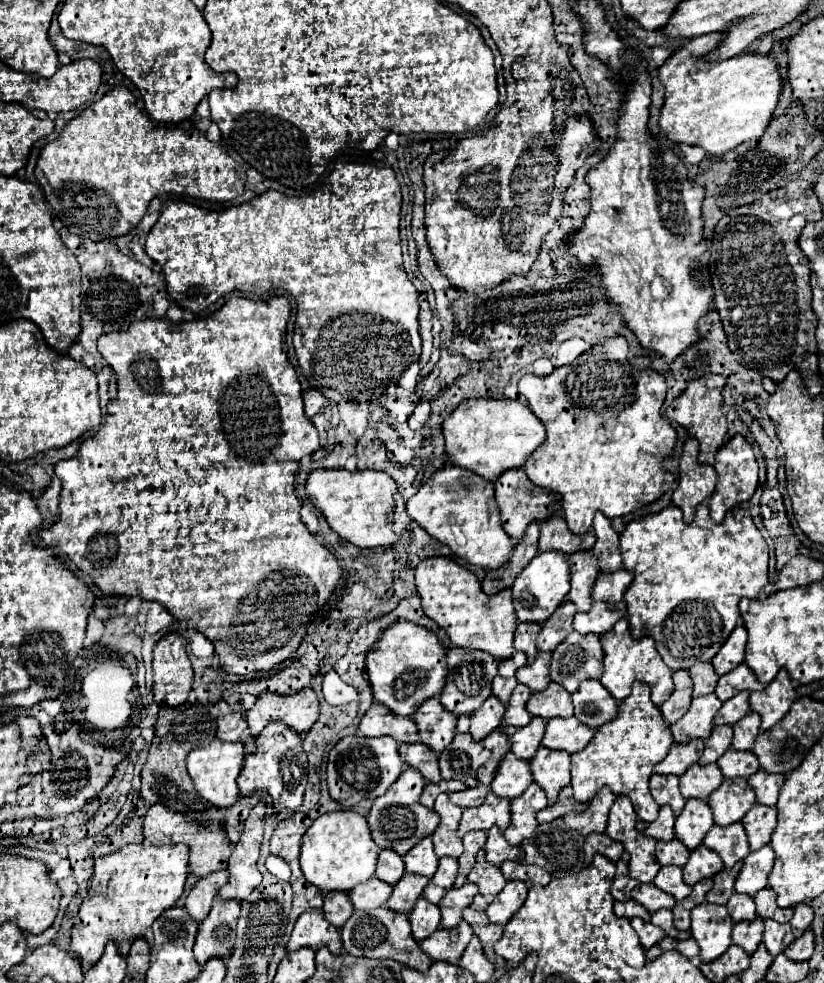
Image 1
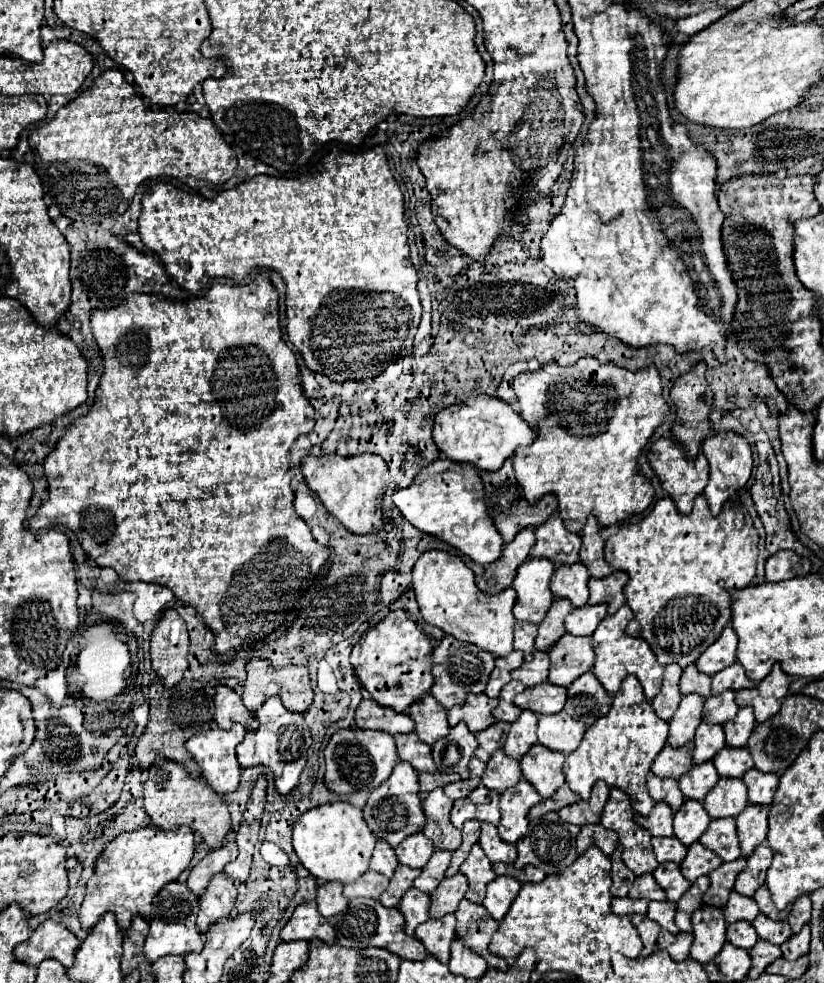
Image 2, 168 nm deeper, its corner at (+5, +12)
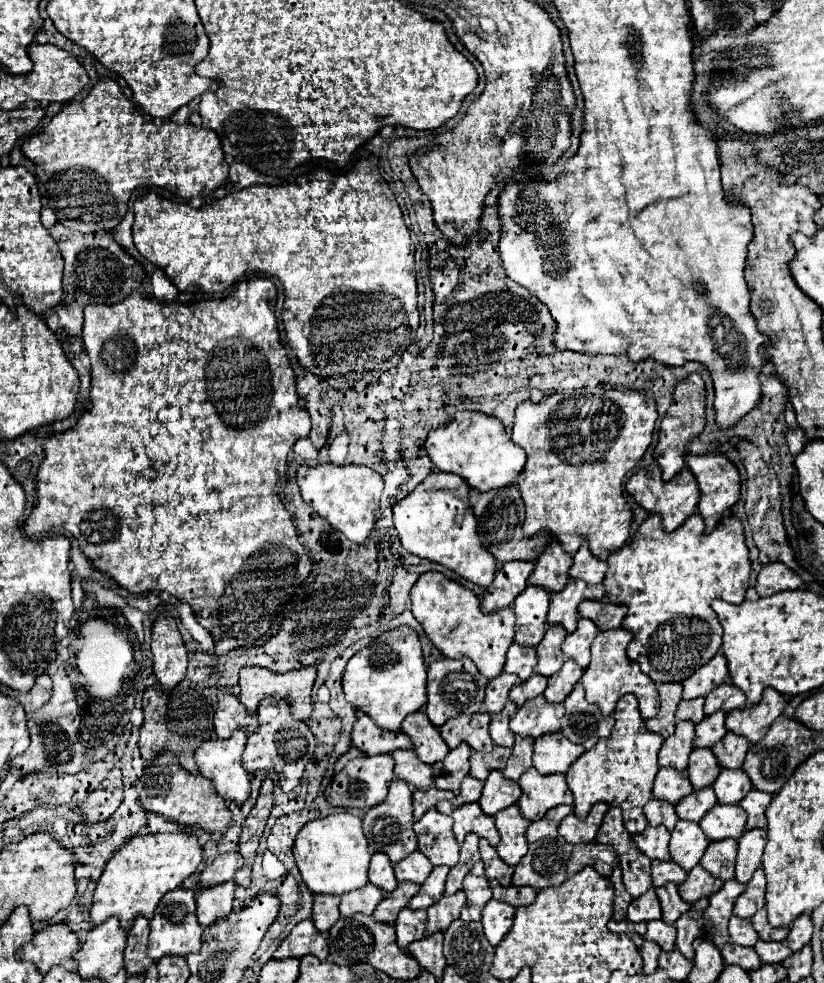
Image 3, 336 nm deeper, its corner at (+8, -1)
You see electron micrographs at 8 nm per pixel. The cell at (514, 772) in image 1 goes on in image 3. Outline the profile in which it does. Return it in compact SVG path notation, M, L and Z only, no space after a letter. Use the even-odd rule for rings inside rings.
M490 771L488 779L484 781L484 791L478 803L486 815L496 815L496 811L516 803L520 795L522 789L516 781L506 779L500 771Z

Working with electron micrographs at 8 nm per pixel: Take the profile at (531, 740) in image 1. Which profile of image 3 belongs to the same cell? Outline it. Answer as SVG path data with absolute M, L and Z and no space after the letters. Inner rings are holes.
M516 735L516 743L512 747L512 755L508 759L508 765L502 769L504 777L518 781L520 775L532 767L532 745L534 745L534 739Z

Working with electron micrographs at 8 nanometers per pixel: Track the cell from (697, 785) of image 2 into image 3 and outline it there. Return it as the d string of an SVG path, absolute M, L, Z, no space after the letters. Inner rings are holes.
M704 787L704 789L692 791L684 799L680 799L680 803L676 803L676 813L680 819L698 821L714 805L716 805L716 795L714 795L712 787Z

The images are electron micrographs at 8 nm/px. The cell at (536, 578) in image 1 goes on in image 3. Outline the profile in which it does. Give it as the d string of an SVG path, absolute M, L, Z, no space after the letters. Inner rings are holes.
M528 585L512 603L516 613L514 641L520 645L536 647L546 631L546 611L550 593L544 587Z

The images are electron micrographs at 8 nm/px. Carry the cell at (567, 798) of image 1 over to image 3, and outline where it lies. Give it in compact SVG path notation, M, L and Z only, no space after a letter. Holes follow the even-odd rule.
M560 805L560 807L552 809L552 811L548 811L548 815L544 815L540 821L530 823L530 827L528 827L528 831L526 831L528 841L532 843L532 841L538 841L538 839L542 839L542 837L556 837L556 835L558 835L558 825L560 825L560 821L562 821L566 815L570 815L572 811L574 811L572 805Z

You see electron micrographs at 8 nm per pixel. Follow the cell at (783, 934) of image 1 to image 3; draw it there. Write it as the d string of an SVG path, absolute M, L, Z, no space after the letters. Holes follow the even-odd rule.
M758 939L754 949L760 955L762 963L782 963L782 959L786 959L792 953L784 941L762 941L762 939Z

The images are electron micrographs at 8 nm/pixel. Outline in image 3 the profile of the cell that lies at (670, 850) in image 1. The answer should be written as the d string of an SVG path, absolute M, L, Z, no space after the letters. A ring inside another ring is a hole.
M652 861L652 879L654 879L654 887L666 885L670 881L682 883L686 879L686 871L674 861Z

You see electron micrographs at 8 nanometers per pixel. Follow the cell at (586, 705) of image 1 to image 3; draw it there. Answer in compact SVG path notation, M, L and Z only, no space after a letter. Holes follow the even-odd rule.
M578 683L572 693L564 701L566 715L562 723L562 733L574 741L584 745L584 749L594 747L594 743L602 737L608 737L614 727L614 717L606 717L594 703L584 699L584 687Z

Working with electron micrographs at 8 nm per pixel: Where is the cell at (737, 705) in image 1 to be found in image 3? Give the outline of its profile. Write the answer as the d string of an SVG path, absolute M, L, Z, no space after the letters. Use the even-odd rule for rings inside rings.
M716 711L712 715L706 715L698 725L696 725L696 747L712 747L716 741L720 741L726 735L726 725L724 725L726 713Z

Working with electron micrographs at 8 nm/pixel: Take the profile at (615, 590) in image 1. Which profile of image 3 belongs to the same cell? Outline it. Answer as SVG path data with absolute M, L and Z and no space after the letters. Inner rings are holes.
M584 599L578 607L578 613L584 619L592 619L598 629L612 629L612 627L620 627L626 615L626 605L618 605L612 601L608 603L608 601Z

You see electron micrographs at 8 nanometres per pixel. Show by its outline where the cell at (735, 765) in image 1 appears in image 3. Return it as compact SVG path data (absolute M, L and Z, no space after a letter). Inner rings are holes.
M722 769L712 787L716 791L718 803L734 805L744 799L744 795L752 789L752 783L742 769Z

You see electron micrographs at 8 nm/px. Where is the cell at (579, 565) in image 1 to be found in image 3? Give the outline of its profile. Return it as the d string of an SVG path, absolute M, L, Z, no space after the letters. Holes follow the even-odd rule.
M570 579L562 591L550 593L548 623L560 623L568 633L576 629L578 623L578 605L584 601L586 583L580 579Z

